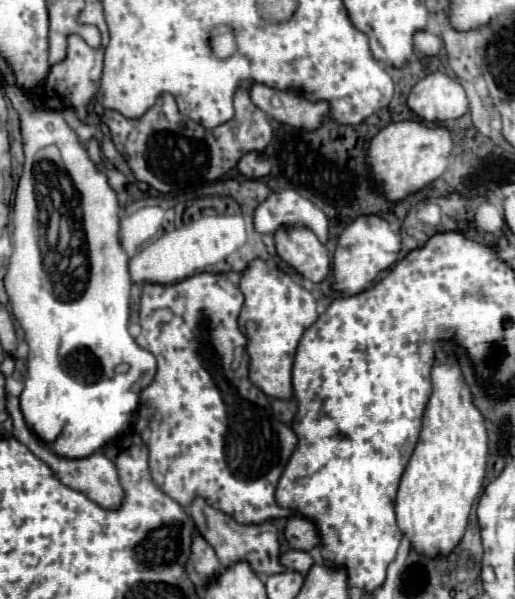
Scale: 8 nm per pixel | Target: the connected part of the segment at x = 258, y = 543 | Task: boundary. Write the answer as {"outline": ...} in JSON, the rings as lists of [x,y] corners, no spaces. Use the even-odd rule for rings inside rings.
{"outline":[[[195,498],[189,514],[195,520],[199,534],[211,544],[211,548],[215,550],[217,558],[221,560],[221,564],[225,568],[235,564],[235,562],[247,562],[257,576],[271,576],[271,574],[285,572],[285,568],[279,562],[279,546],[281,544],[279,544],[277,528],[273,522],[241,526],[231,516],[227,516],[225,512],[211,508],[203,498]]]}

